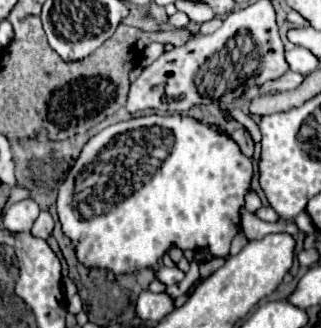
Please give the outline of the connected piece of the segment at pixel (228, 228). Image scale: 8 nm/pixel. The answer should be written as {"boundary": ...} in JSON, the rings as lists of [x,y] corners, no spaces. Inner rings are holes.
{"boundary":[[[168,115],[168,117],[138,117],[128,121],[130,127],[166,127],[172,137],[172,149],[168,157],[162,161],[160,169],[132,195],[124,197],[112,211],[94,215],[84,221],[62,221],[64,233],[76,245],[78,261],[86,267],[108,269],[116,275],[120,273],[134,273],[140,267],[156,267],[164,253],[168,253],[170,245],[176,243],[182,251],[184,249],[202,249],[208,247],[214,257],[228,257],[230,241],[240,229],[240,207],[244,205],[244,195],[252,181],[252,161],[240,153],[238,145],[228,137],[222,135],[218,129],[198,123],[196,119],[182,117],[182,115]]]}

